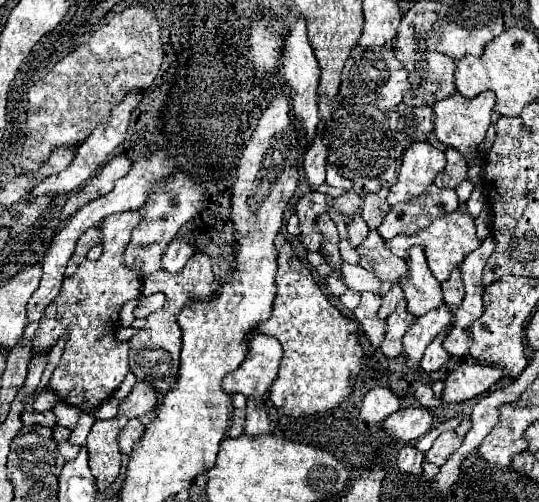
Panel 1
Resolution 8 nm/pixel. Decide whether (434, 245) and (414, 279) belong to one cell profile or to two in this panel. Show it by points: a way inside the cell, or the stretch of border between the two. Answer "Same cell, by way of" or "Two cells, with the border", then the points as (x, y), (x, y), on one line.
Two cells, with the border (406, 259), (408, 258), (409, 248), (412, 248), (414, 245), (423, 246), (431, 272), (442, 283)

